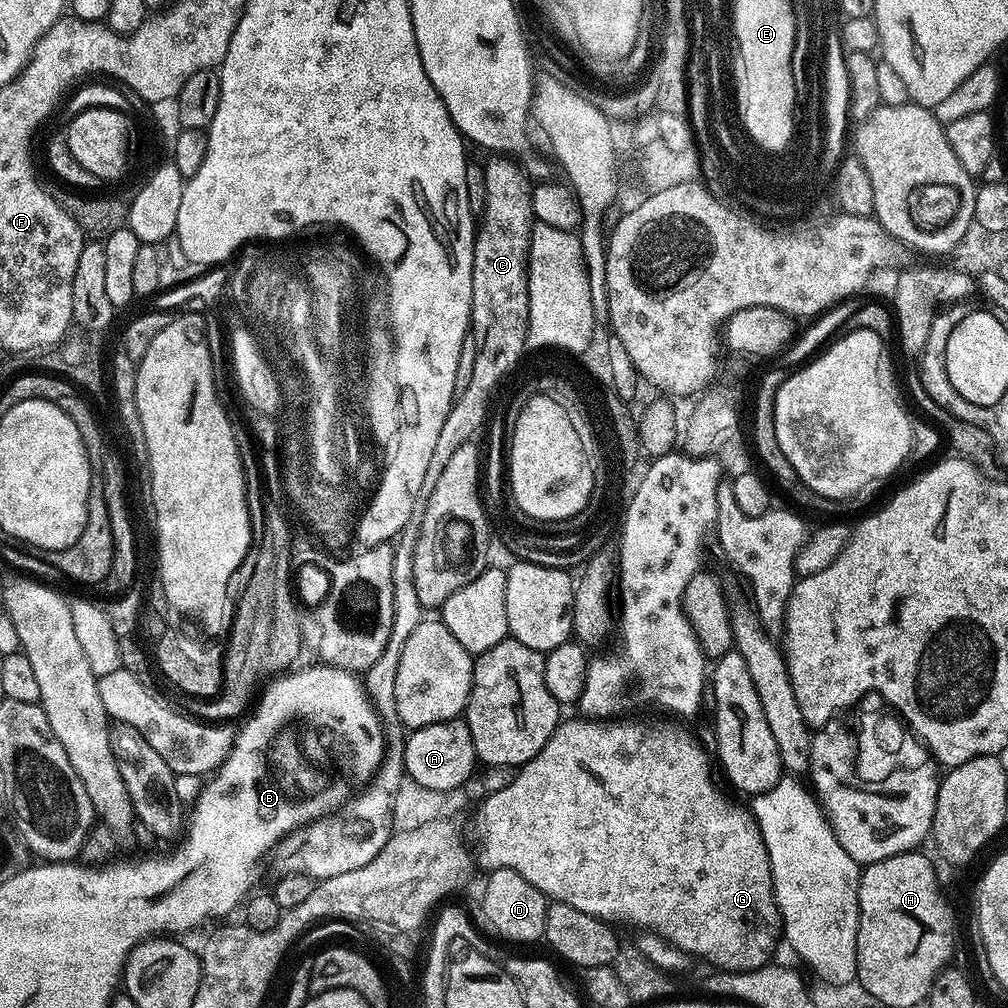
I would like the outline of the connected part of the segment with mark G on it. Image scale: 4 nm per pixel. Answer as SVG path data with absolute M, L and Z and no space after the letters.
M579 718L580 720L561 719L558 727L554 730L554 734L550 734L550 738L546 742L546 746L542 746L542 750L538 754L534 754L534 758L530 758L530 762L519 765L514 782L510 782L510 786L505 786L502 790L498 790L498 794L490 794L482 801L484 808L484 864L485 869L509 868L518 874L522 874L522 878L526 878L526 882L530 882L530 886L538 886L538 890L543 896L547 896L549 901L565 904L566 906L574 906L574 910L582 910L582 914L590 914L594 918L605 921L613 926L621 926L620 924L629 924L632 928L645 928L645 933L660 936L666 943L679 948L681 952L689 957L701 956L704 960L709 960L716 970L726 972L752 972L755 968L765 967L773 959L772 951L776 948L776 943L782 940L782 921L780 918L780 908L776 905L776 898L772 890L772 867L770 866L770 858L766 850L766 842L762 838L760 828L756 825L751 811L747 807L744 808L740 804L735 804L718 785L712 781L712 764L708 761L708 756L704 753L704 748L687 732L684 728L679 728L676 724L667 724L664 720L656 720L653 724L635 724L634 721L628 720L632 718Z

